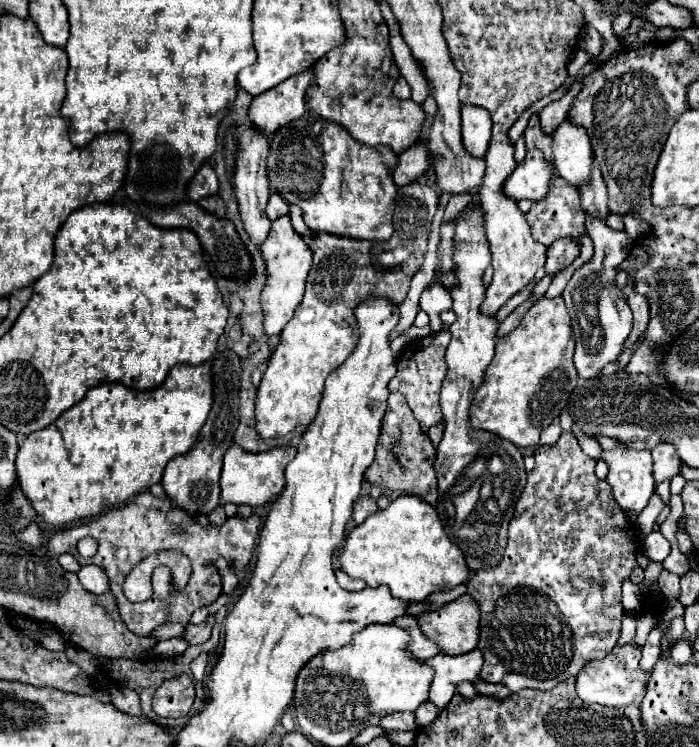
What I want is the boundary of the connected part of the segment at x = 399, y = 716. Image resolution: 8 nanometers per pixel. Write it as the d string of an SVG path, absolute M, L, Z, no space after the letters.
M393 712L381 720L383 728L397 730L415 730L415 714L413 712Z

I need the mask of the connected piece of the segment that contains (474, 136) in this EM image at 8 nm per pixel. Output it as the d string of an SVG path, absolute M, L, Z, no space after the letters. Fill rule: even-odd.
M463 104L461 128L463 128L463 144L467 152L483 158L491 140L491 114L483 106Z

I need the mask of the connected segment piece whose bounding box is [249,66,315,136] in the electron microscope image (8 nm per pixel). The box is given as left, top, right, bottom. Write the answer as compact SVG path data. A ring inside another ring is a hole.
M315 68L291 76L285 84L253 98L249 108L249 120L267 136L271 136L281 124L289 124L307 112L307 90L315 80Z

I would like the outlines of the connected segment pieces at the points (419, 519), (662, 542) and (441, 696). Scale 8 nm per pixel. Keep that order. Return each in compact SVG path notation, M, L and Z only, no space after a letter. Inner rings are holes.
M399 496L385 510L355 526L341 548L339 568L351 578L363 578L367 586L385 584L393 596L413 602L469 580L463 552L447 538L435 508L417 496Z
M653 530L647 538L645 538L645 552L653 562L663 562L667 558L667 552L671 550L669 540L659 532Z
M477 648L459 656L437 654L425 662L435 668L435 678L429 690L429 702L439 708L445 708L451 702L459 682L477 682L481 678L483 668L483 656Z

